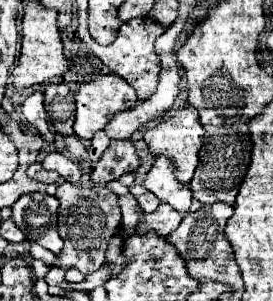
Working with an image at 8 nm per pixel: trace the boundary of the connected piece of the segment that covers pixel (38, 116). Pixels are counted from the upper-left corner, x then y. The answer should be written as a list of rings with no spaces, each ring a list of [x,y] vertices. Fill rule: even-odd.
[[[35,91],[33,95],[29,95],[25,99],[25,103],[21,105],[21,111],[23,111],[25,119],[41,133],[41,137],[47,143],[53,143],[53,133],[49,131],[47,113],[45,113],[45,107],[43,107],[43,93],[41,91]]]

